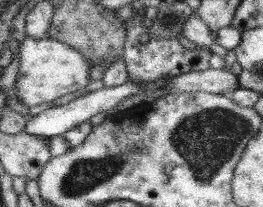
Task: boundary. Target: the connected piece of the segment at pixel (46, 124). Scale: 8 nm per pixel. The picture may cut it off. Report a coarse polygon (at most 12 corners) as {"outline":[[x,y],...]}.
{"outline":[[142,81],[88,92],[29,117],[24,131],[62,135],[142,91]]}

